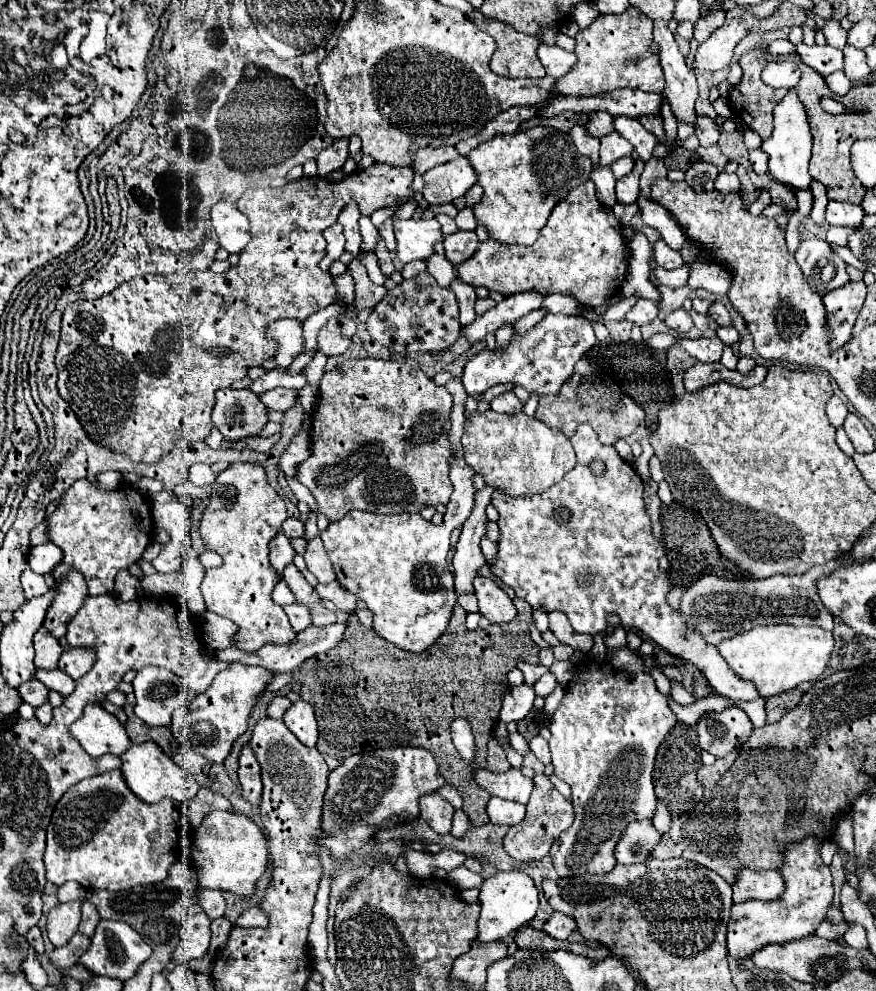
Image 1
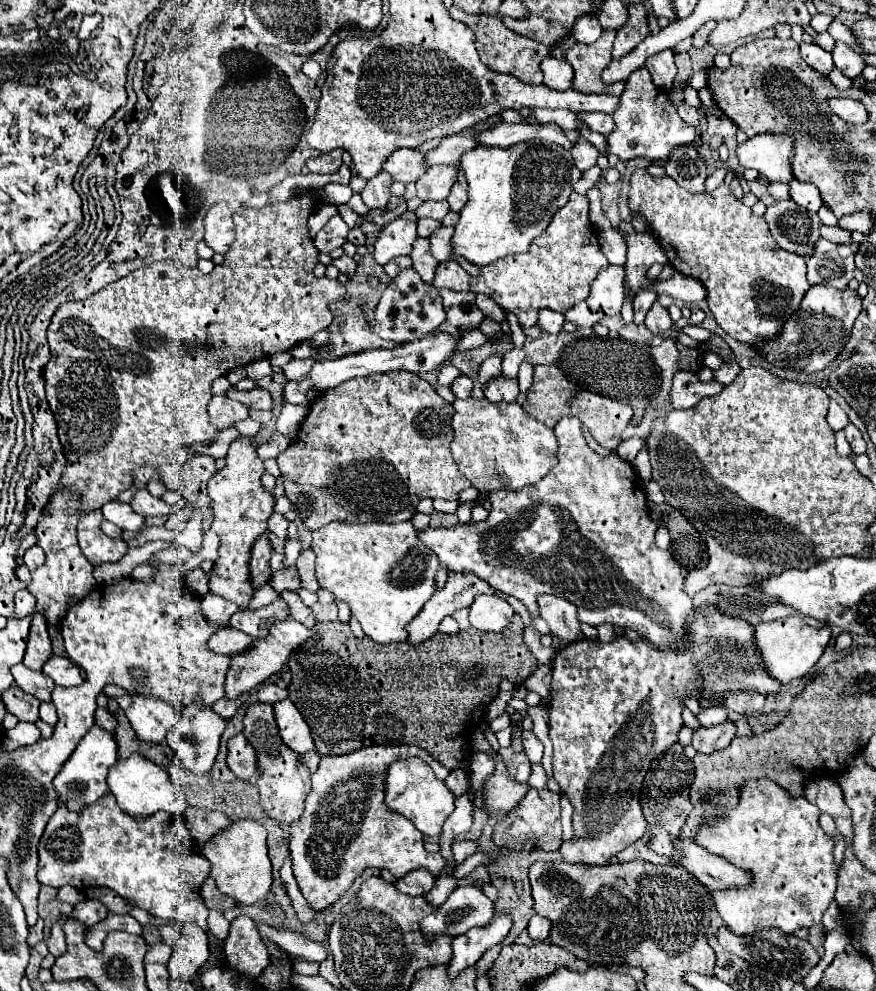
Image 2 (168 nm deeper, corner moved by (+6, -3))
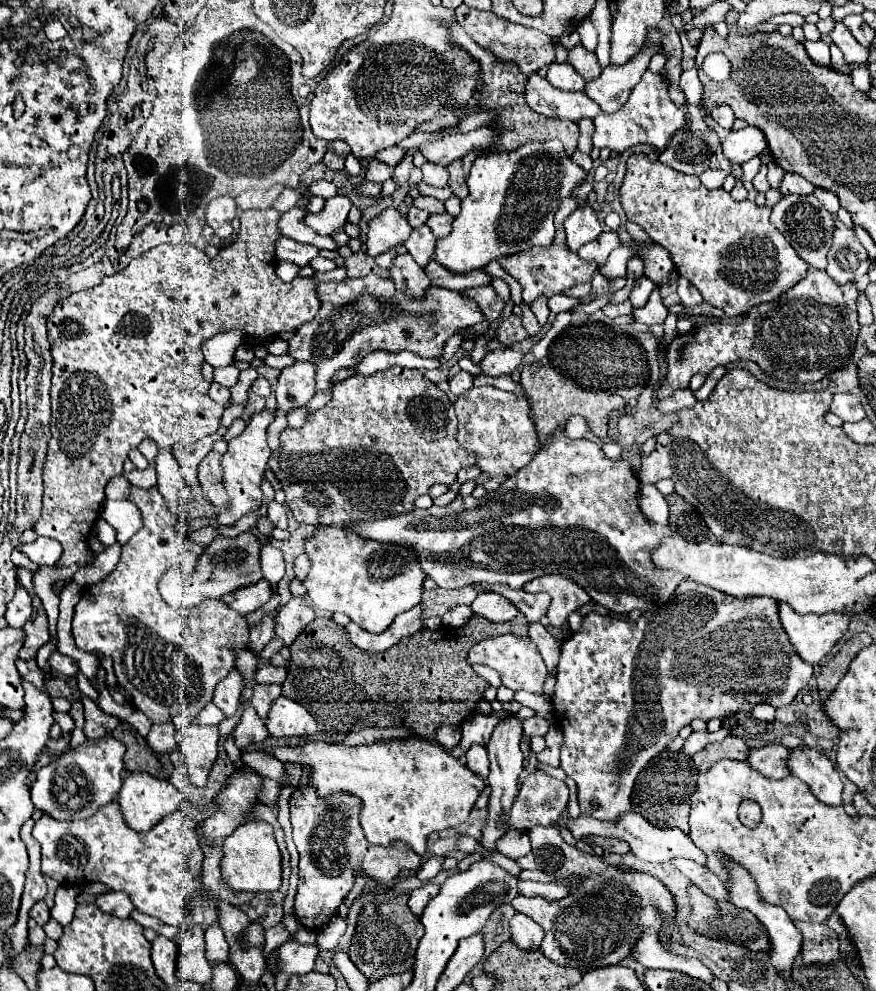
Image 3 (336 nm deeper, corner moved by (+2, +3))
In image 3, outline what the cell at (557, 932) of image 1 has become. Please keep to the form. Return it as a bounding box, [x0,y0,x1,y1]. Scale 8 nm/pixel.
[510,914,544,950]

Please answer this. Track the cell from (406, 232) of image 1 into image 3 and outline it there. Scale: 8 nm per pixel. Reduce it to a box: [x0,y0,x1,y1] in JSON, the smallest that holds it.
[366,208,412,256]

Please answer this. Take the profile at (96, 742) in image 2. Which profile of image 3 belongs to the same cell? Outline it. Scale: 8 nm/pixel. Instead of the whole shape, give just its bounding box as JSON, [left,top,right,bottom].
[30,736,124,822]

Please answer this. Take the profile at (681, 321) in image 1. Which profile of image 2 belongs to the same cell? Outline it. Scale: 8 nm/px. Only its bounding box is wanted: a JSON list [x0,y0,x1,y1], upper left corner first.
[644,302,674,334]

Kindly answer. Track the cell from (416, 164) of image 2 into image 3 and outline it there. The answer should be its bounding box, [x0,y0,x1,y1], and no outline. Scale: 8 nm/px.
[374,146,404,166]

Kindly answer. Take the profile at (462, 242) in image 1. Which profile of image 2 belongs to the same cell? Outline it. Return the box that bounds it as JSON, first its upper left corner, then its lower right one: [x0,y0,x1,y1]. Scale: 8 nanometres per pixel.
[430,226,454,262]

